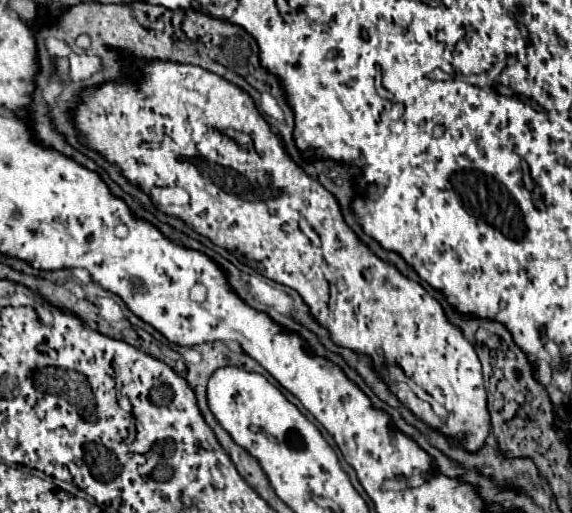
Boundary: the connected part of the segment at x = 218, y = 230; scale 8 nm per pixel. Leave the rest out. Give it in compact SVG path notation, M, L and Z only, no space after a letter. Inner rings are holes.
M155 60L143 64L141 70L145 74L141 84L103 84L101 88L83 94L83 104L75 110L75 124L83 134L85 144L99 150L109 162L121 168L129 182L139 184L141 188L175 186L177 172L177 186L189 192L191 204L163 208L163 212L191 224L199 234L211 238L213 244L233 250L245 264L263 272L263 276L295 288L309 304L313 316L329 328L335 344L373 356L377 368L383 368L377 354L381 348L385 364L397 362L407 378L405 382L391 384L399 400L431 428L445 432L453 440L461 438L467 450L475 452L481 448L489 434L481 364L475 348L465 340L463 332L447 320L441 304L419 282L405 278L393 264L375 256L375 252L359 240L359 236L347 226L337 198L291 160L283 148L281 136L269 128L247 92L233 88L225 78L209 70L191 64ZM229 132L245 134L253 144L239 144ZM299 216L305 216L311 228L319 234L319 248L299 230ZM409 380L425 394L417 394Z

